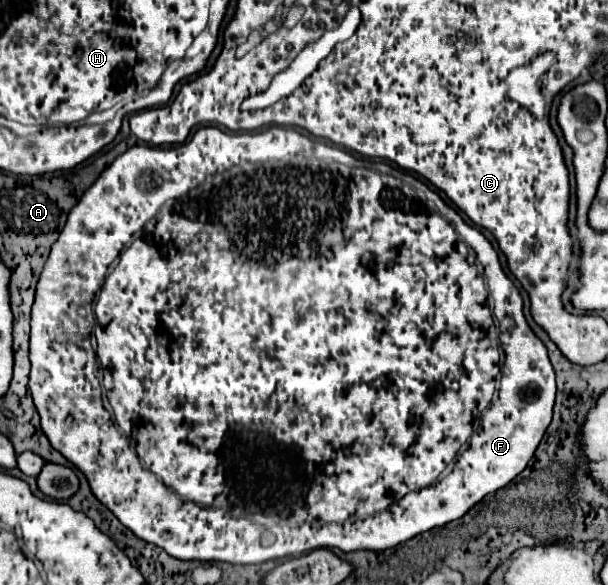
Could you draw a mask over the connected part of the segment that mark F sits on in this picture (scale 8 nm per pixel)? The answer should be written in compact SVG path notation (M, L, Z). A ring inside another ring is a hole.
M203 126L194 132L194 136L186 144L170 146L170 148L152 148L152 146L132 146L128 152L118 156L102 174L100 178L84 192L84 196L78 200L78 204L70 210L70 216L66 220L64 230L60 232L58 240L52 244L52 252L44 264L44 270L40 274L40 280L36 284L36 300L32 306L30 316L30 370L29 390L34 398L34 406L40 414L40 426L50 440L52 448L58 450L68 462L72 462L88 480L92 494L128 528L134 532L134 536L142 538L144 542L150 542L162 550L166 550L172 558L178 560L198 560L198 562L230 562L230 564L262 564L266 560L278 560L286 556L298 556L306 554L308 550L316 548L338 548L342 552L356 552L356 550L386 550L396 544L402 544L416 534L422 534L426 530L444 526L452 520L462 518L474 504L478 504L486 494L496 492L504 486L508 486L530 462L534 456L550 420L553 416L554 398L556 398L556 382L554 382L554 370L546 354L546 346L540 342L540 338L530 330L526 324L526 318L522 314L522 298L514 282L504 274L496 250L490 246L490 242L484 238L482 232L468 226L440 196L436 196L428 186L420 184L412 176L392 170L384 164L386 174L372 170L372 168L348 168L338 158L348 156L346 152L326 146L320 142L312 142L308 136L298 136L300 132L286 132L286 128L270 126L262 132L224 132L216 126ZM118 258L116 268L108 274L110 264ZM494 320L500 324L494 328ZM98 322L98 336L96 348L92 346L92 332ZM498 340L504 350L504 366L500 370L500 358L498 358ZM378 378L392 380L390 386L378 388ZM102 386L106 388L108 402L114 410L116 424L120 426L120 432L116 430L114 422L110 420L108 410L102 404Z

